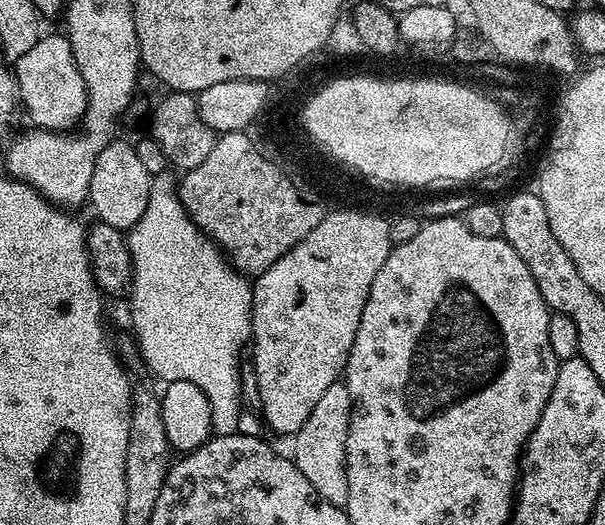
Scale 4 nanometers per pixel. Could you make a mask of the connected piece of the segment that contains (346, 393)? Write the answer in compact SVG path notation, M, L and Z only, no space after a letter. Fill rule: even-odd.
M339 382L328 386L324 395L312 406L312 414L308 414L308 422L293 433L294 465L312 482L312 490L324 498L324 502L332 502L345 506L348 502L348 474L346 473L346 443L348 442L348 426L352 414L352 398L348 386Z

